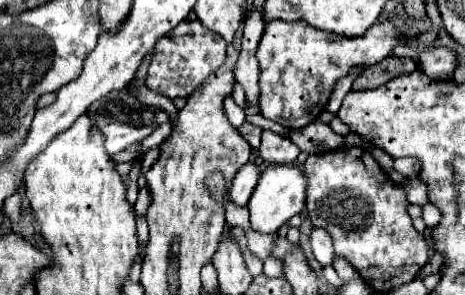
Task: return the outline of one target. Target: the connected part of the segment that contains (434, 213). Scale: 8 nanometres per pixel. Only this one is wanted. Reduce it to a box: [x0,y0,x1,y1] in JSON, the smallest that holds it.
[423,204,443,228]

